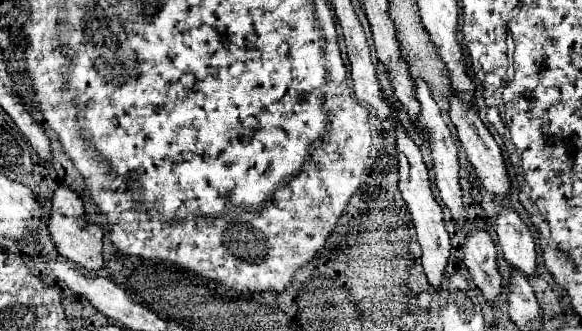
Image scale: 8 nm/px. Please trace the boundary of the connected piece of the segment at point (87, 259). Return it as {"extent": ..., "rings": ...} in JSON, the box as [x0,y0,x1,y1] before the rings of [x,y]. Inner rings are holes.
{"extent":[49,188,105,272],"rings":[[[57,188],[55,190],[53,214],[49,220],[49,232],[51,232],[55,246],[63,258],[83,266],[89,272],[103,268],[103,254],[101,252],[103,252],[103,234],[105,232],[99,224],[87,222],[81,198],[75,192],[71,192],[69,188]]]}

